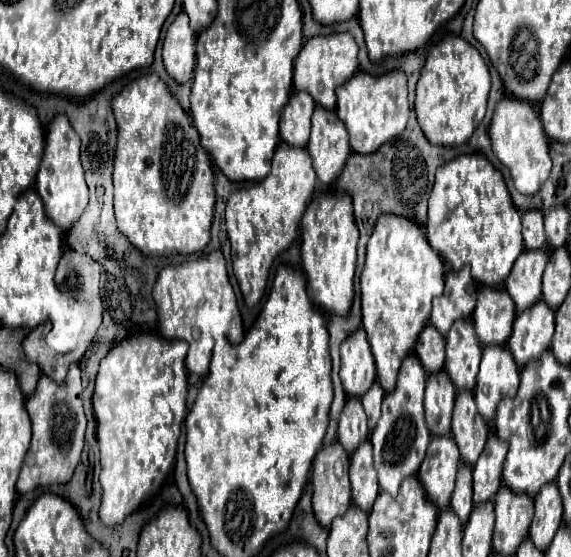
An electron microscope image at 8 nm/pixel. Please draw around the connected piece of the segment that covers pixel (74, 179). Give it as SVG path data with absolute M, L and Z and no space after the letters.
M56 114L46 132L46 148L36 176L36 190L44 202L46 214L62 230L68 230L88 204L88 186L80 162L80 138L64 114Z

